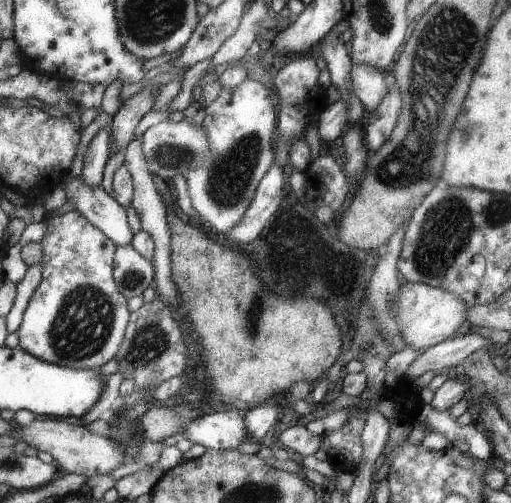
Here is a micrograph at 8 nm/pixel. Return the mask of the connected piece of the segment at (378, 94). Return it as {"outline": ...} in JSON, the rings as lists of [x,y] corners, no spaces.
{"outline":[[[353,64],[351,70],[352,90],[370,113],[387,95],[388,78],[381,70],[366,64]]]}

